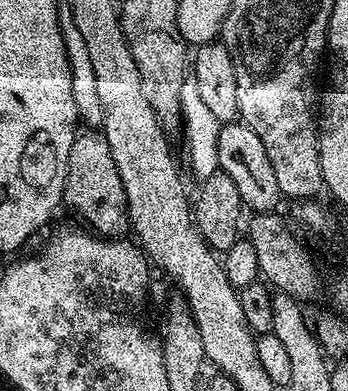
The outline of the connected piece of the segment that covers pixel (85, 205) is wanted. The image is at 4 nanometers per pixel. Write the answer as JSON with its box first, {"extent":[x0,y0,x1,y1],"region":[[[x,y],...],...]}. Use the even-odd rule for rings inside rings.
{"extent":[63,131,129,238],"region":[[[81,131],[70,146],[63,203],[69,204],[95,235],[120,238],[129,231],[126,190],[122,190],[122,178],[118,178],[118,166],[114,166],[114,154],[110,154],[110,142],[106,142],[103,131]]]}

